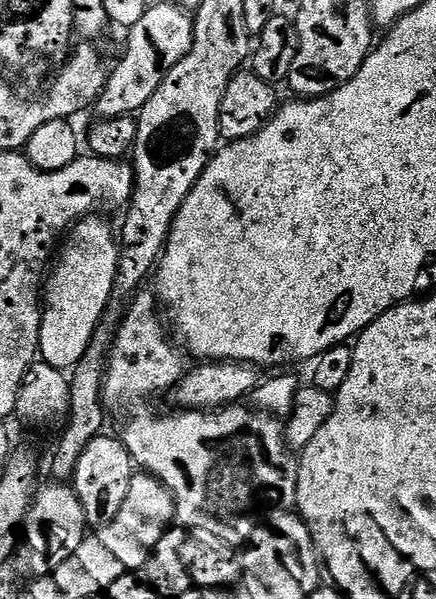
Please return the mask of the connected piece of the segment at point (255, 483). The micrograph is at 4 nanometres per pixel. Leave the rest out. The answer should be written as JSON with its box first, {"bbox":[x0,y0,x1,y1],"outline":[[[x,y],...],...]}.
{"bbox":[103,290,298,546],"outline":[[[151,290],[140,291],[132,299],[123,323],[115,333],[111,354],[107,357],[103,403],[107,406],[116,404],[127,411],[127,421],[121,433],[123,444],[129,450],[132,461],[142,471],[157,477],[169,494],[173,494],[175,519],[182,527],[210,530],[212,534],[217,534],[217,538],[221,538],[221,542],[232,546],[246,545],[268,514],[295,508],[298,455],[287,445],[284,425],[276,417],[270,412],[252,410],[243,402],[214,410],[174,410],[168,416],[162,416],[149,405],[143,404],[150,396],[165,391],[167,387],[168,391],[178,384],[189,368],[188,357],[182,347],[169,335],[165,324],[163,329],[162,322],[151,313],[151,307],[156,307],[156,304],[156,293]]]}

